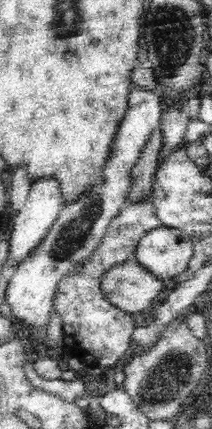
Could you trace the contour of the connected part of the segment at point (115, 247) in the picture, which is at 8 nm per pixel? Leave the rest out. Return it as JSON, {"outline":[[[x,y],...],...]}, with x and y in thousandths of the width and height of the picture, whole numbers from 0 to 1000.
{"outline":[[[708,457],[693,471],[608,476],[533,508],[443,580],[382,606],[377,615],[269,655],[245,706],[259,732],[288,741],[302,774],[297,816],[316,825],[392,844],[514,860],[608,834],[642,816],[623,779],[660,753],[637,751],[618,730],[561,720],[514,702],[495,688],[486,657],[533,625],[637,608],[665,555],[708,536],[759,527],[726,497]]]}

